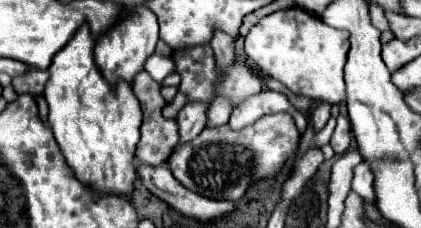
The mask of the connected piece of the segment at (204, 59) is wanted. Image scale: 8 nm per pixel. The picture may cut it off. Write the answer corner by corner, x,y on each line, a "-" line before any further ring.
200,45
200,47
190,47
190,49
180,49
172,53
176,71
180,73
182,81
178,85
178,91
188,97
188,101
200,101
204,105
210,105
218,95
226,97
232,105
232,109
240,107
248,97
258,95
262,91
262,79
252,73
252,69
246,63
246,55
240,53
234,57
234,65
226,69
226,73
218,73
218,65
214,65
214,51
210,45

